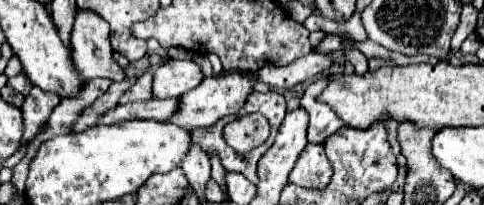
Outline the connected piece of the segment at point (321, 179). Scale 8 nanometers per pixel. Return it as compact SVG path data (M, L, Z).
M308 144L292 168L290 182L304 188L324 188L330 182L330 176L332 166L324 154L324 146Z

